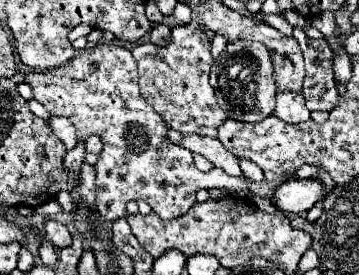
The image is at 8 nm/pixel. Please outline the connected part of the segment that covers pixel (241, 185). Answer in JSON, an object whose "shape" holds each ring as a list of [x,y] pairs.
{"shape":[[[101,43],[91,49],[83,49],[81,55],[73,57],[65,63],[61,69],[51,69],[45,73],[29,71],[25,75],[25,83],[31,85],[33,97],[51,113],[67,117],[73,127],[77,129],[77,141],[83,141],[91,135],[101,137],[103,151],[99,155],[99,161],[95,163],[95,187],[97,187],[97,211],[109,219],[117,221],[125,217],[125,205],[131,199],[143,199],[149,203],[149,207],[161,217],[161,219],[175,219],[179,215],[185,215],[189,207],[195,203],[195,195],[199,189],[227,189],[235,197],[247,197],[249,187],[245,179],[229,177],[222,169],[214,167],[211,171],[202,172],[193,165],[193,153],[181,145],[173,145],[167,139],[169,127],[165,121],[161,121],[161,115],[145,103],[145,99],[139,93],[139,81],[137,81],[137,63],[133,61],[133,55],[129,49],[115,45],[115,43]]]}

